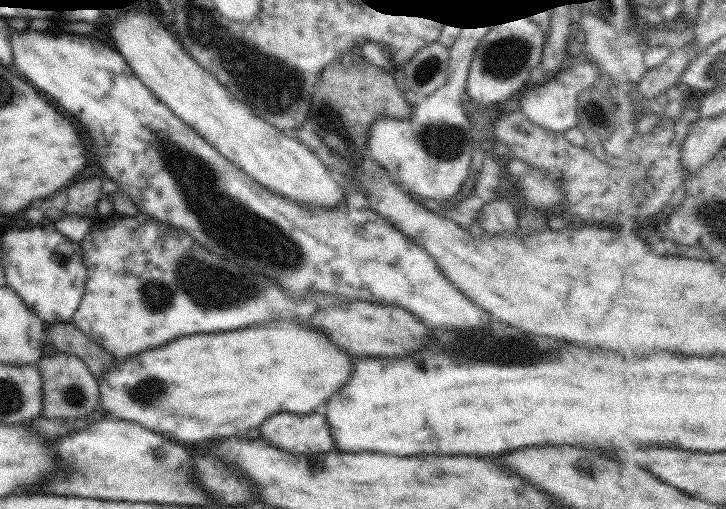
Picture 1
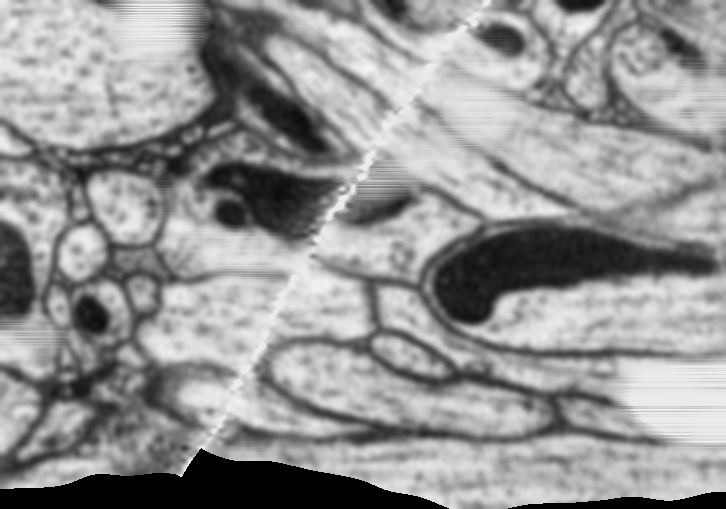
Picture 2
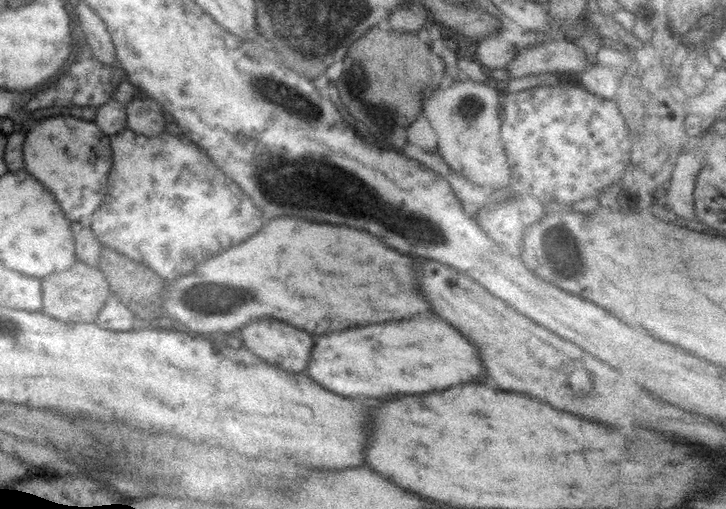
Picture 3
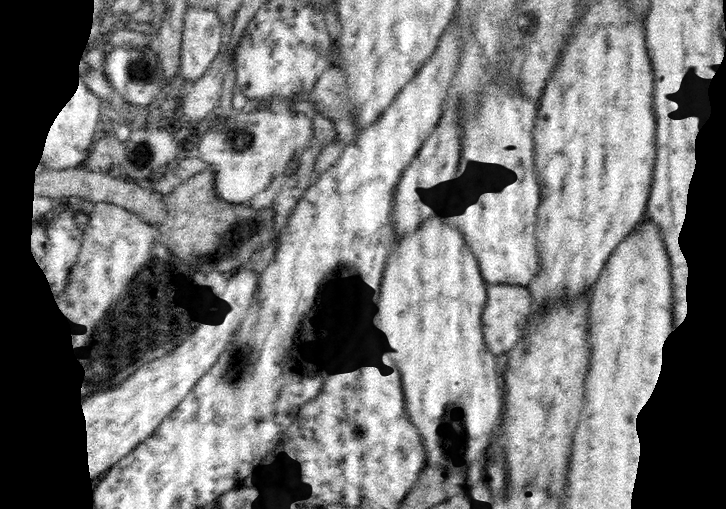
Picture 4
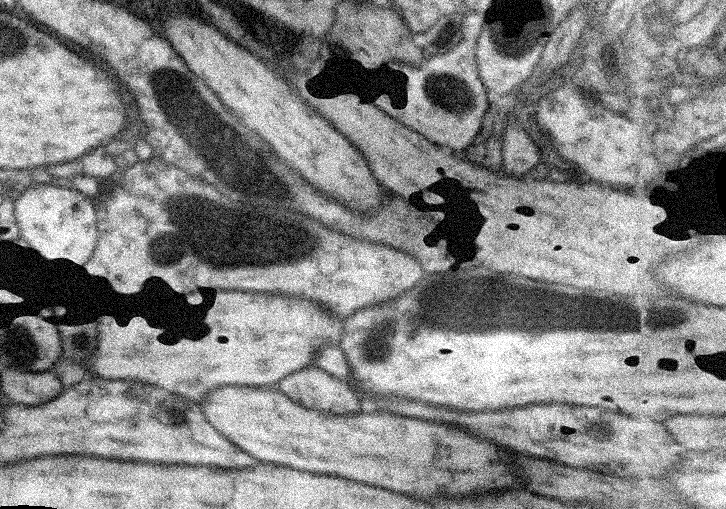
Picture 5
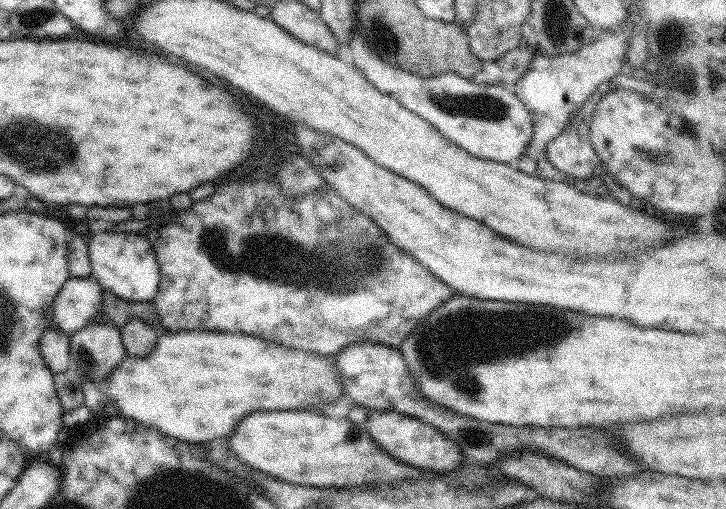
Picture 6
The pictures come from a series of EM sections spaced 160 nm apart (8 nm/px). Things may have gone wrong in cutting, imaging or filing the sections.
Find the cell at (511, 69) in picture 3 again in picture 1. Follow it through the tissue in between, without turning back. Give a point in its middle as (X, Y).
(552, 104)

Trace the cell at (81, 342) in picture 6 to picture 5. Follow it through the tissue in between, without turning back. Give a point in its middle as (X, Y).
(28, 340)

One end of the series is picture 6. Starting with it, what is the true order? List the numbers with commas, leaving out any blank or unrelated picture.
6, 2, 5, 1, 4, 3

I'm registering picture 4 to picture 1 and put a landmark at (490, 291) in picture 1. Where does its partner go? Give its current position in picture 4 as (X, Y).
(380, 104)

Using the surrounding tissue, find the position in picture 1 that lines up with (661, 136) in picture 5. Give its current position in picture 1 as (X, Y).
(646, 176)

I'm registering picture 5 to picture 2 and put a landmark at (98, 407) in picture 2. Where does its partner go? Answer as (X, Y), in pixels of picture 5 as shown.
(22, 426)

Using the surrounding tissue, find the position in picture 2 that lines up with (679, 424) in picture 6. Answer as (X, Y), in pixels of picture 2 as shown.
(691, 348)

